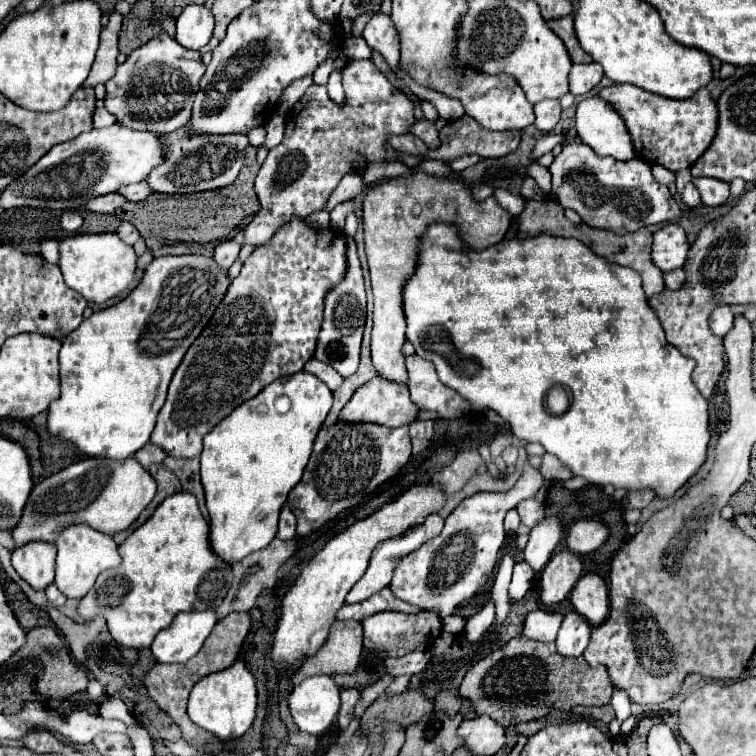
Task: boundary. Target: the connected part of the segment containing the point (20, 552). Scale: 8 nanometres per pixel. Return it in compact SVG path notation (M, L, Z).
M34 541L12 551L12 567L32 589L46 589L54 581L54 543Z

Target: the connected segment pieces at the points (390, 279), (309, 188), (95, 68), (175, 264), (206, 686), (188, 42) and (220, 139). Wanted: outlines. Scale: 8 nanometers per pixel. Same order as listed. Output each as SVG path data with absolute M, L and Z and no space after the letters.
M414 167L408 175L382 179L366 191L362 201L362 225L368 269L374 291L374 327L372 327L372 361L376 371L390 381L406 383L406 365L402 345L406 341L406 319L402 311L402 283L412 275L416 265L418 235L432 221L458 223L462 239L474 249L490 247L504 239L512 215L496 203L494 197L474 201L470 187L456 173L428 175Z
M354 59L350 61L350 103L338 107L330 97L326 87L312 85L302 99L292 107L286 119L284 139L278 147L270 149L266 161L262 163L256 177L256 193L260 199L260 211L254 215L252 223L246 225L246 243L264 245L272 239L278 227L288 223L292 217L308 217L314 211L324 209L330 193L338 185L344 173L368 167L370 161L388 161L386 137L408 133L408 127L414 123L414 103L406 93L396 89L384 73L374 69L372 59Z
M112 13L108 25L102 29L100 47L96 51L96 61L92 65L90 75L86 77L84 87L96 87L98 83L106 83L117 68L118 33L122 27L122 15Z
M204 255L154 257L144 269L138 287L120 303L92 313L78 329L68 333L60 349L60 399L50 403L48 431L72 441L88 457L126 459L142 449L154 431L156 415L164 405L170 379L182 357L212 319L222 295L230 287L228 271Z
M236 661L232 667L218 673L210 673L194 685L188 701L188 717L198 727L214 733L220 739L238 739L250 729L256 717L256 707L258 693L254 677L242 661Z
M188 5L176 23L176 41L186 49L202 49L212 39L214 15L204 5Z
M182 127L172 135L162 135L162 151L166 151L166 159L162 167L146 177L146 183L150 183L150 191L154 193L198 193L228 187L244 165L246 147L246 135L190 135L188 127Z

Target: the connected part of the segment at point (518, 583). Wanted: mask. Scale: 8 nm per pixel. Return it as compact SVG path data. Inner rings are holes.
M520 561L514 565L514 575L512 575L512 583L510 583L510 597L512 599L522 599L526 595L526 591L532 587L532 579L534 579L534 569L526 563Z

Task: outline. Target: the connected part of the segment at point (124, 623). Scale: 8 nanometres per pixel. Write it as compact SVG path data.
M190 491L164 499L154 515L138 527L120 547L122 563L98 575L94 587L82 597L78 613L84 621L102 613L110 635L134 649L150 647L156 633L170 627L180 611L216 609L232 585L232 567L210 547L208 523Z

